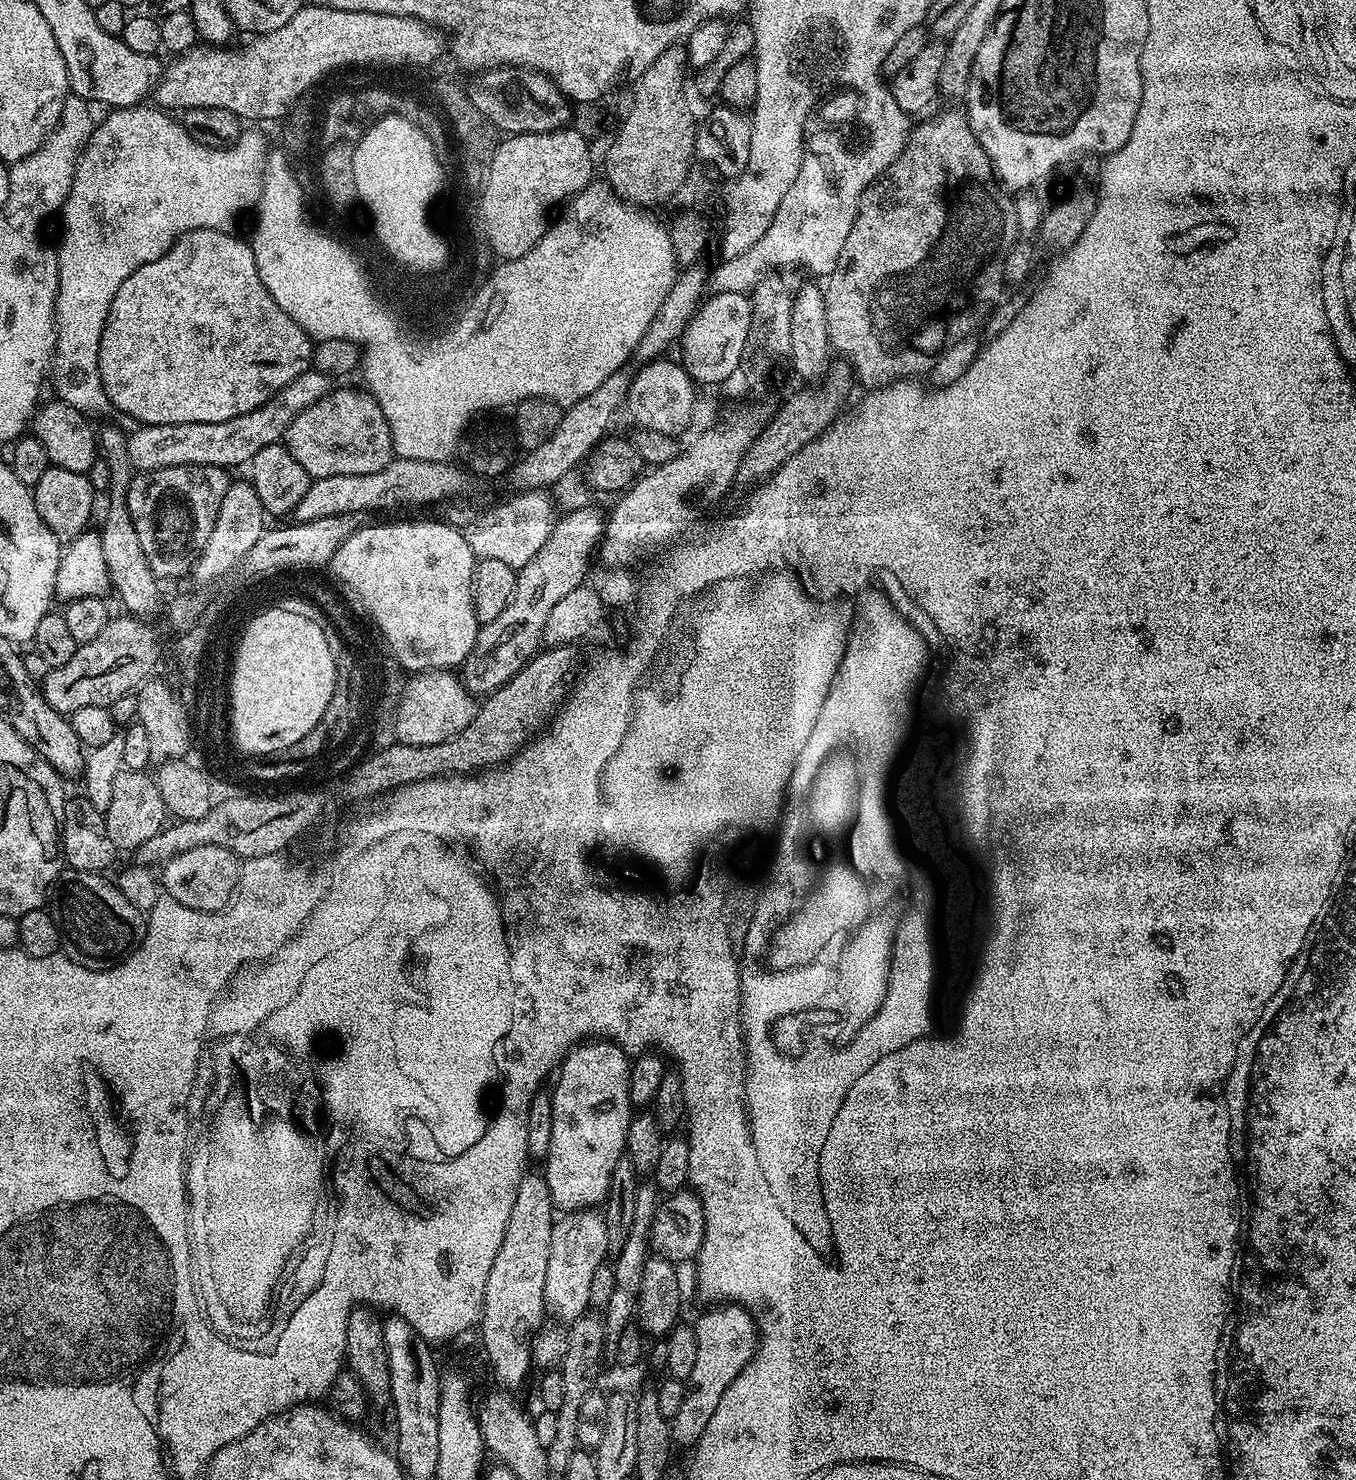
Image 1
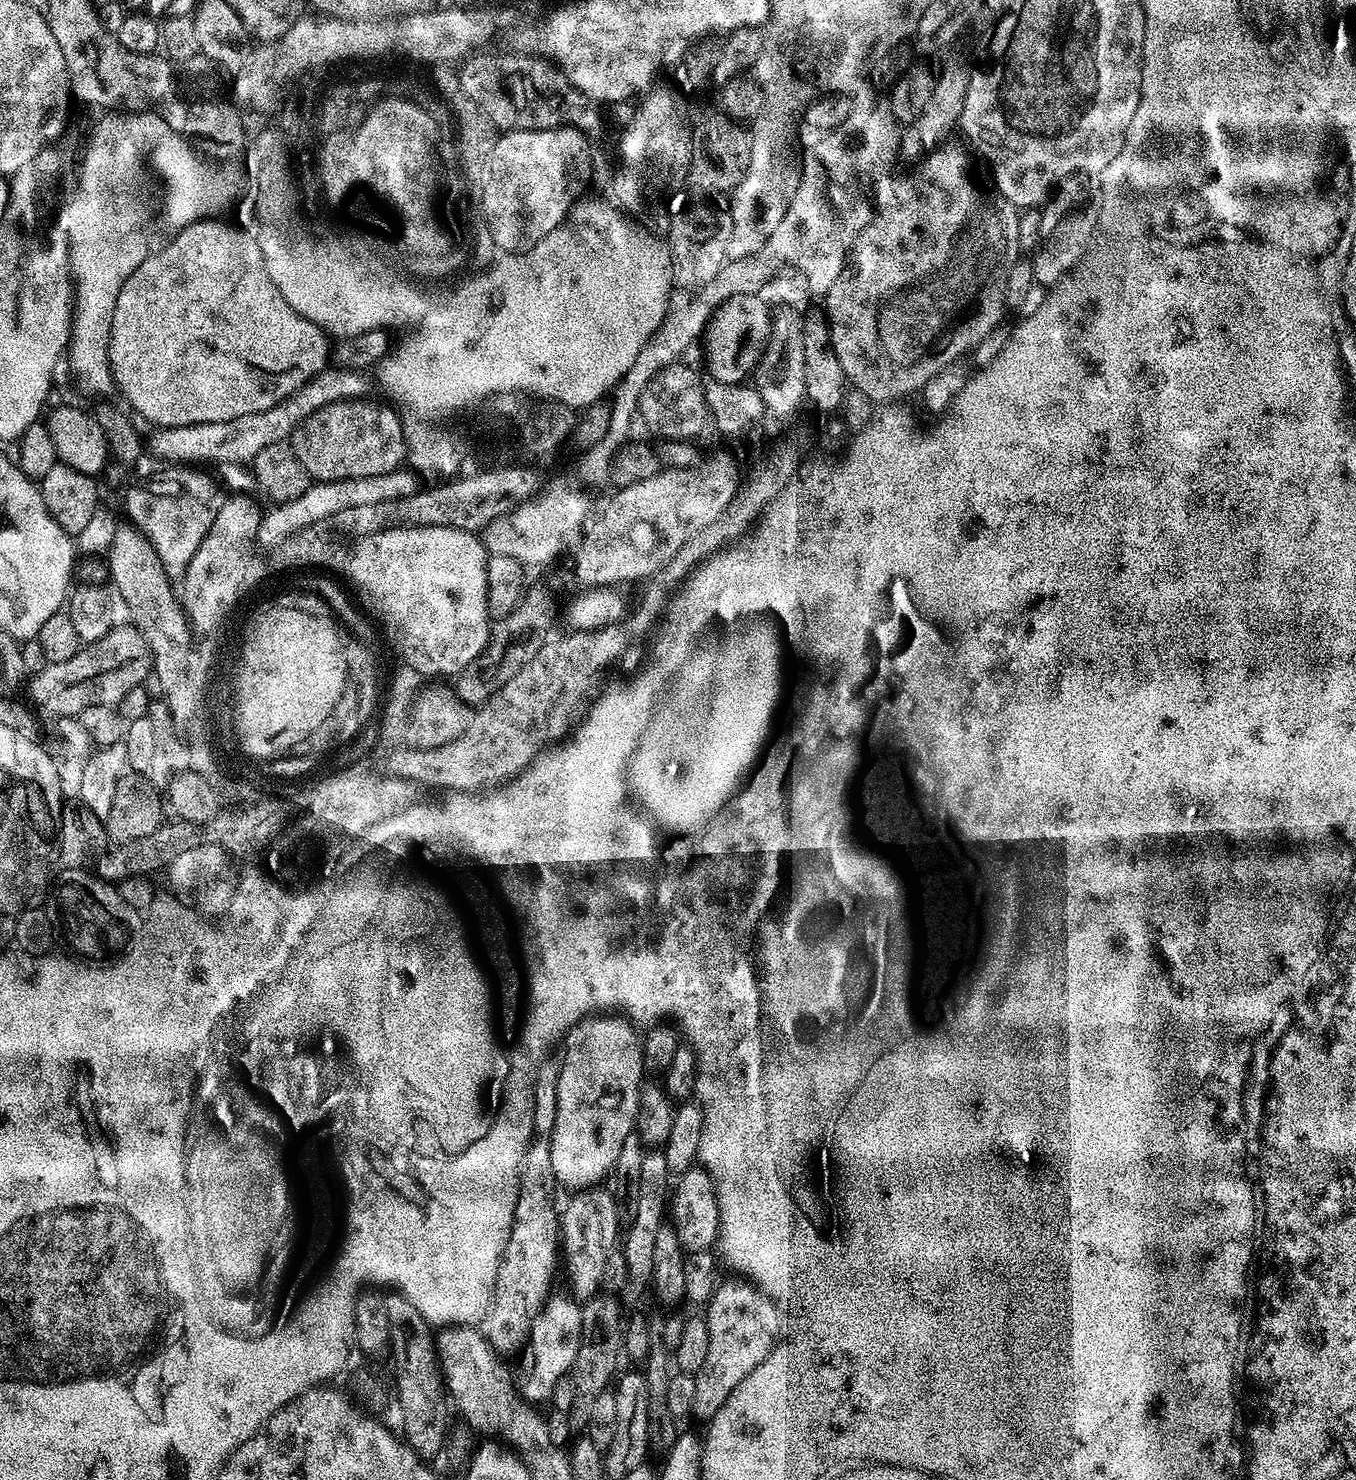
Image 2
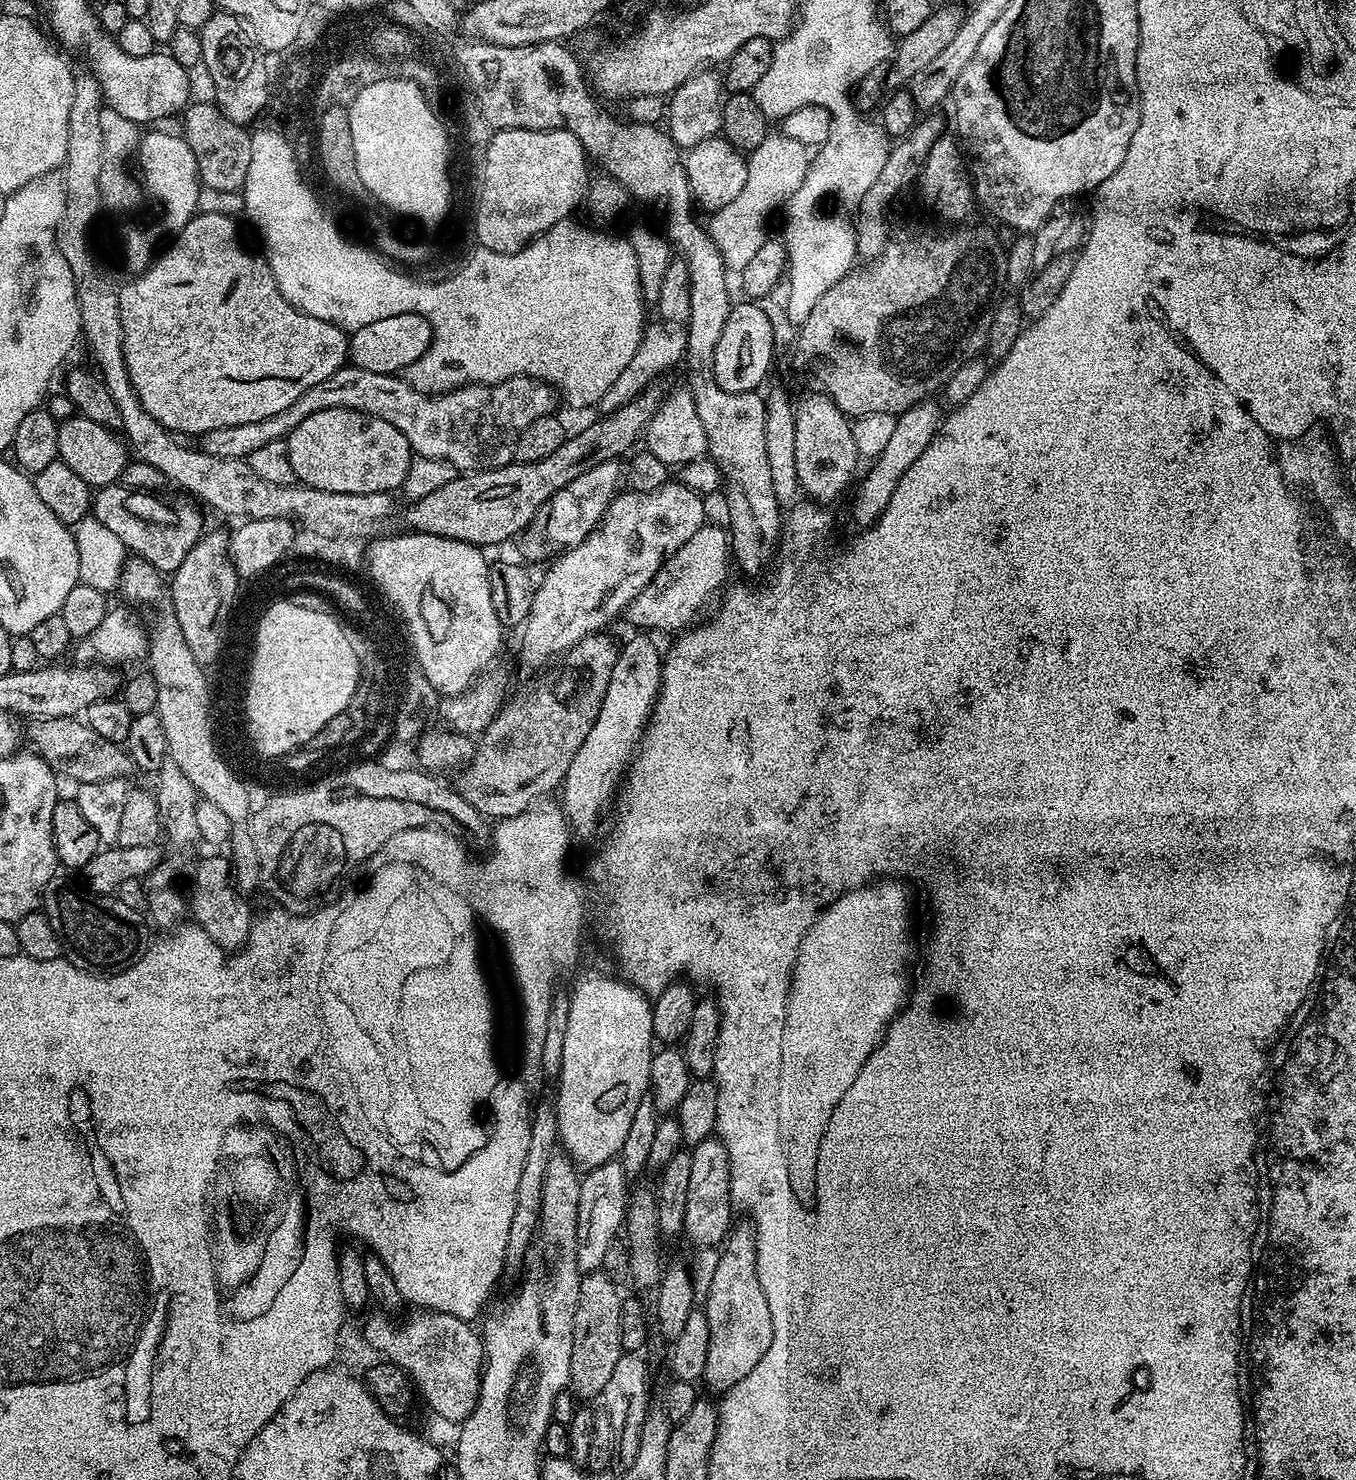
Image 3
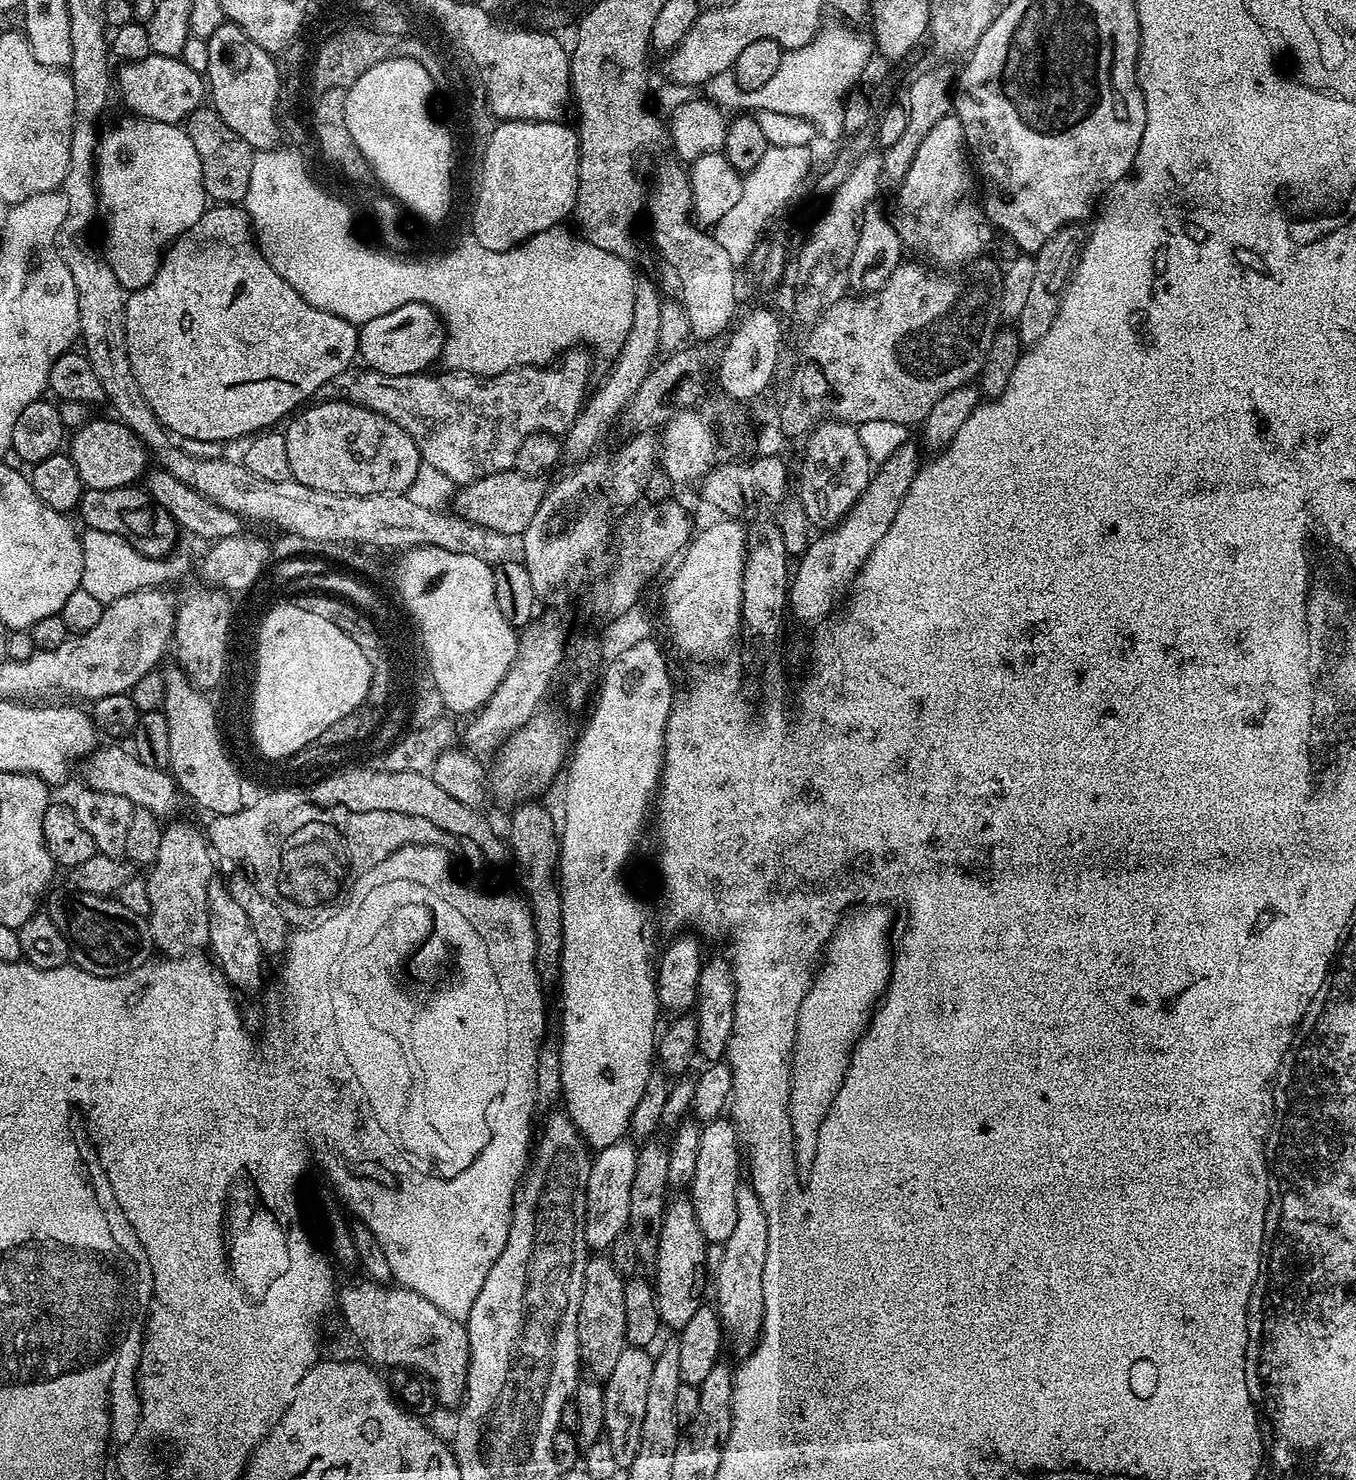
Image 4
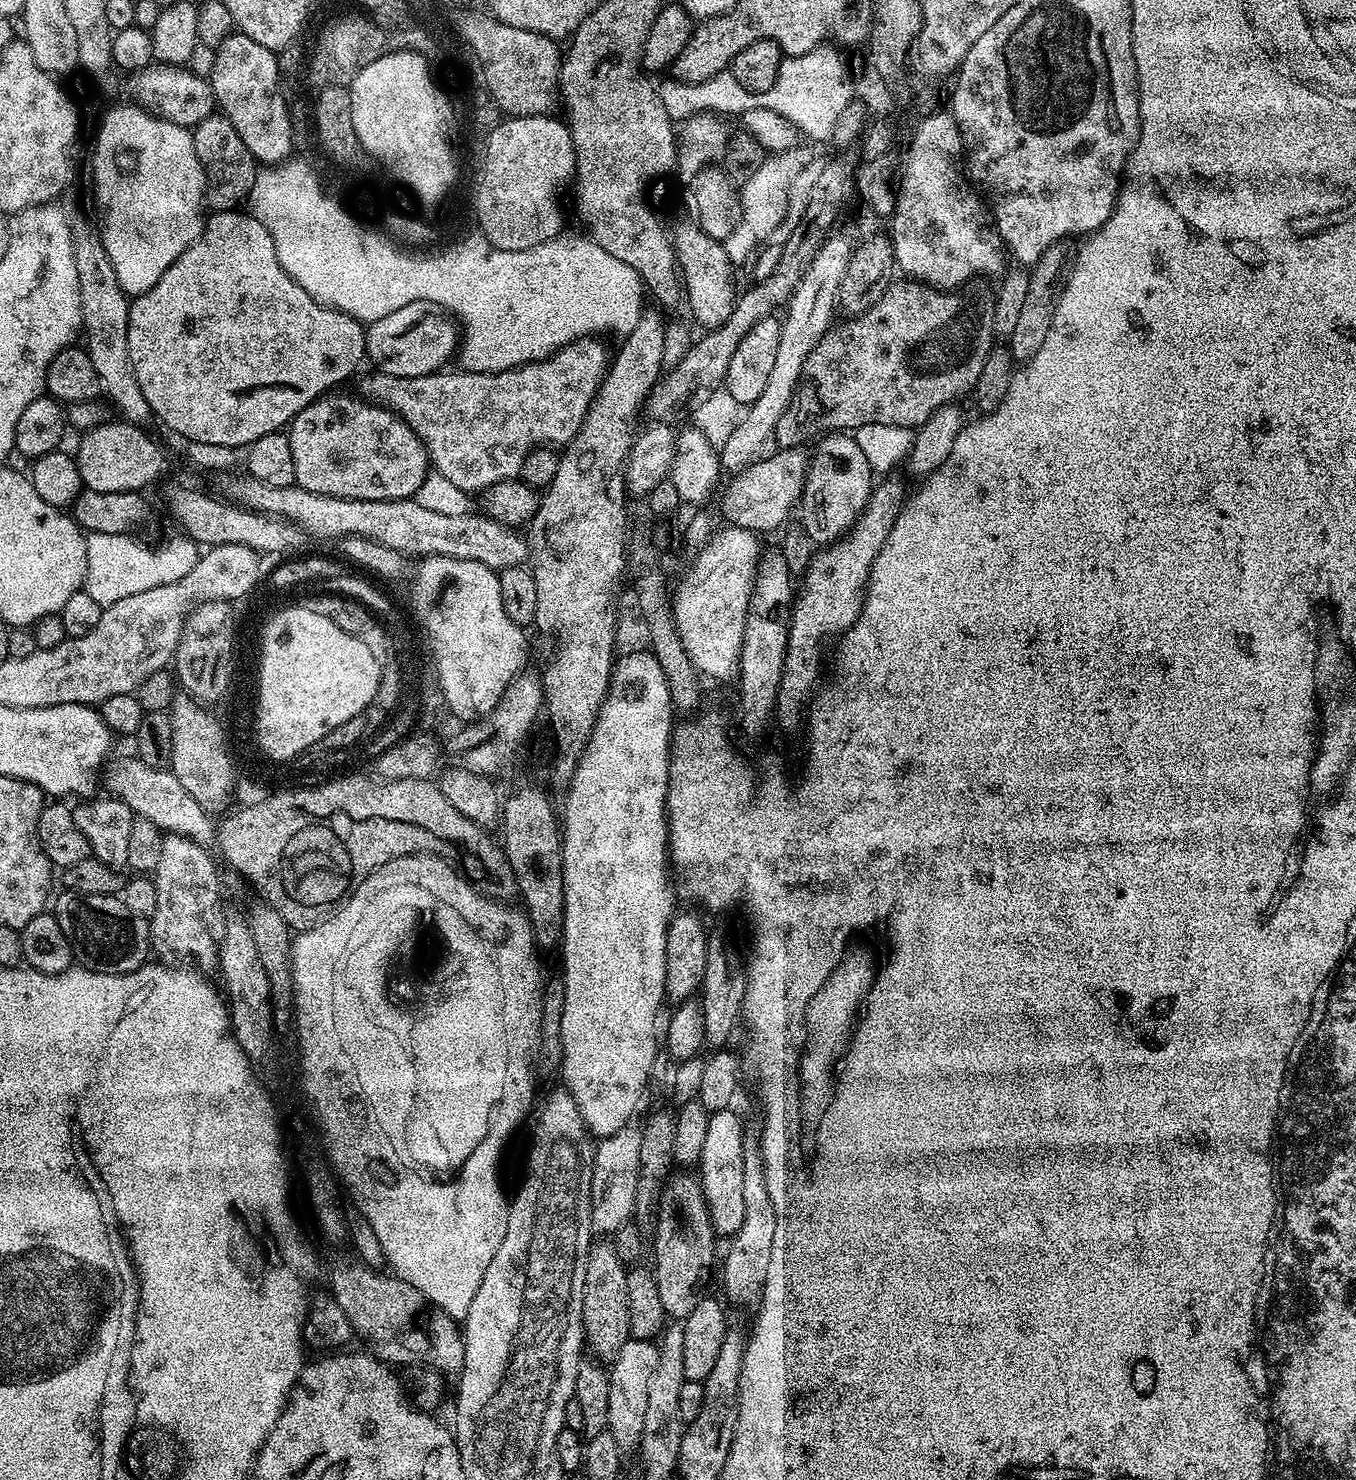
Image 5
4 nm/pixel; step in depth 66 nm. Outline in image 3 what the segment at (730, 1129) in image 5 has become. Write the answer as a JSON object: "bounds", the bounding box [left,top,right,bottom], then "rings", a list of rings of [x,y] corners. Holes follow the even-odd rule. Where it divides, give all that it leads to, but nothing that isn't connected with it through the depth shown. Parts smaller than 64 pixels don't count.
{"bounds":[682,1138,730,1248],"rings":[[[716,1138],[703,1140],[691,1149],[690,1162],[690,1190],[686,1190],[686,1212],[682,1225],[683,1235],[688,1235],[692,1244],[700,1248],[712,1248],[723,1245],[729,1231],[728,1208],[730,1197],[728,1194],[728,1155],[724,1145]]]}

